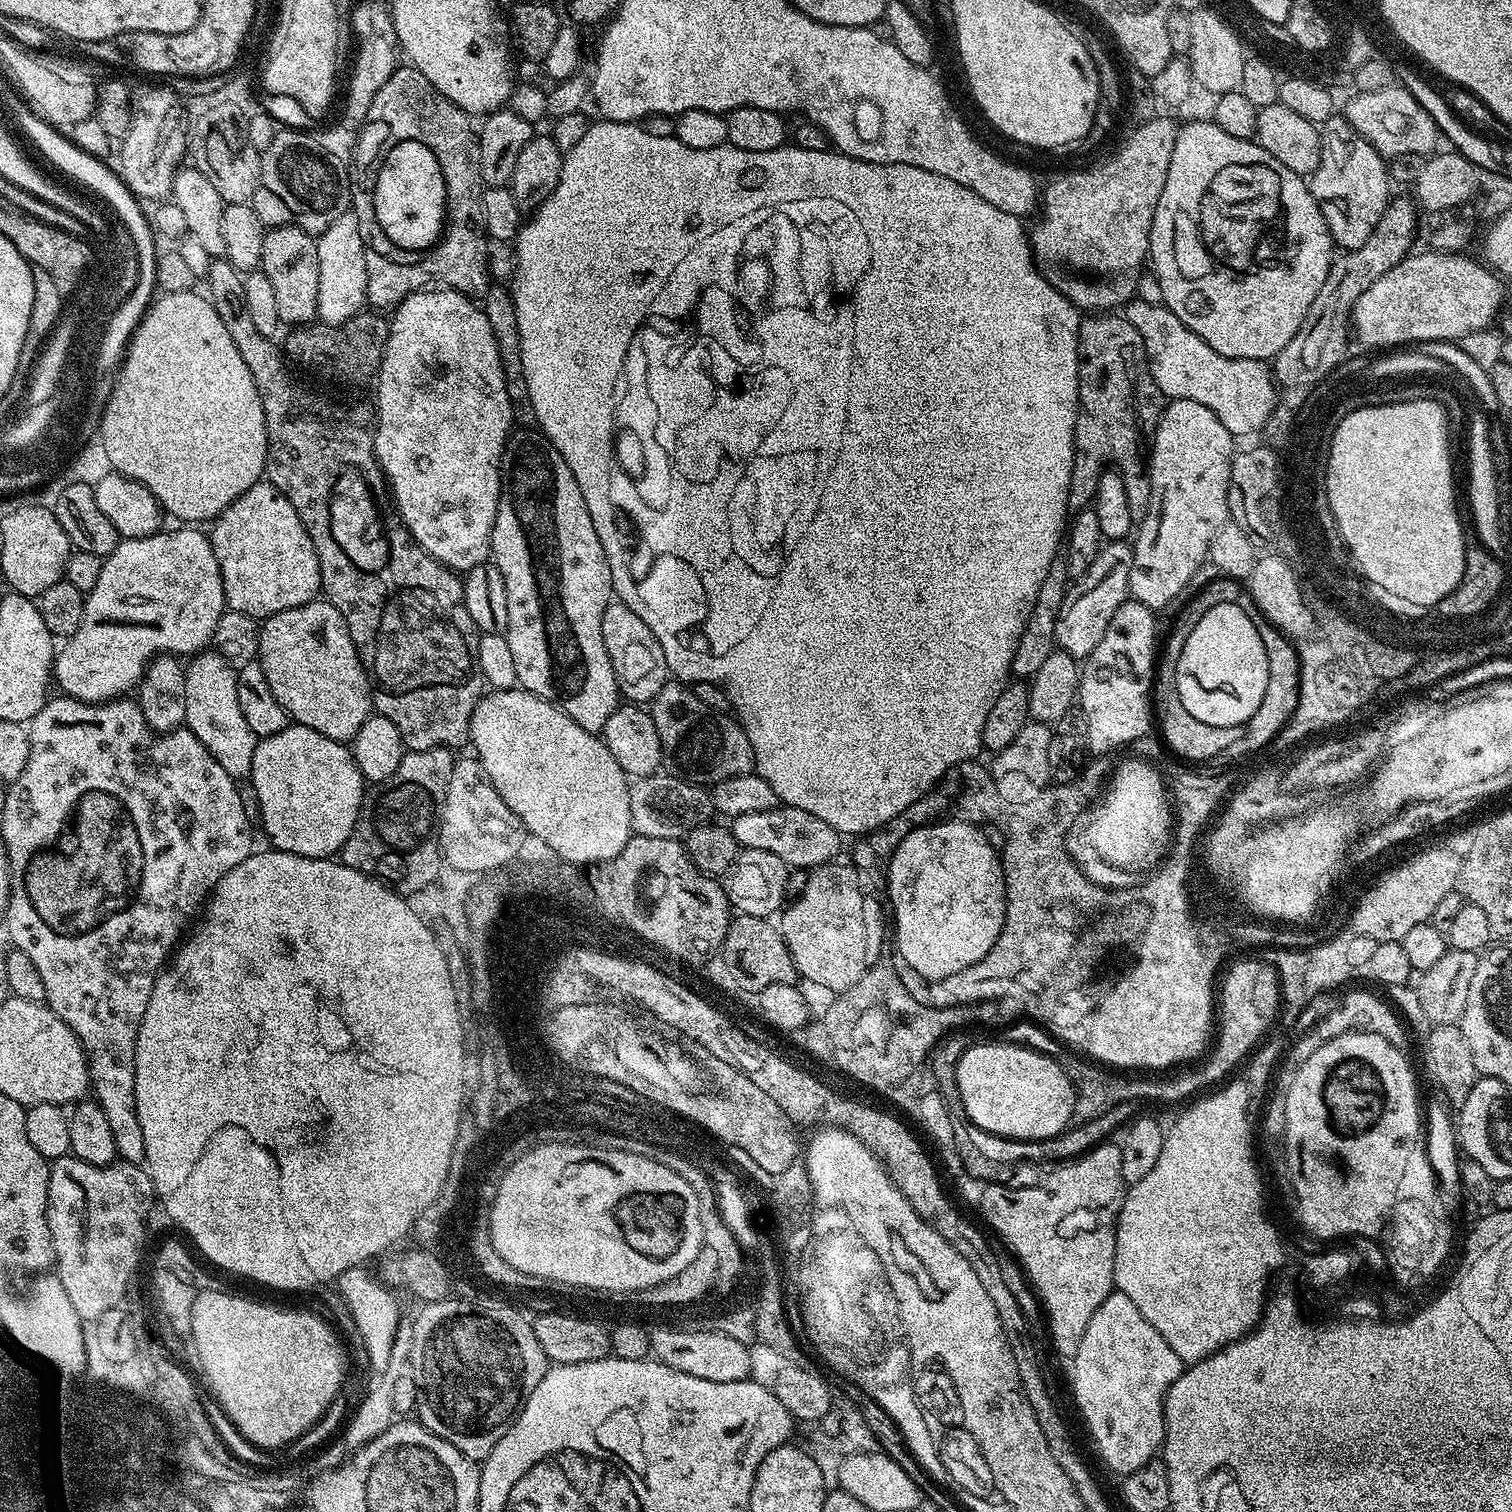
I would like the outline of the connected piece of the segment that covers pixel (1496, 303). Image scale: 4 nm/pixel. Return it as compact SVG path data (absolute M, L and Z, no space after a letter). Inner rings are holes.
M1427 251L1405 256L1358 298L1351 317L1356 340L1389 350L1411 340L1460 342L1463 336L1480 332L1495 320L1497 323L1506 303L1506 288L1499 275L1479 259L1471 260L1468 254Z

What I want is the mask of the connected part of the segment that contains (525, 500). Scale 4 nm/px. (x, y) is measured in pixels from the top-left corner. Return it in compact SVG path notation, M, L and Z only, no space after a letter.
M532 430L527 434L520 435L524 436L513 435L504 450L500 501L498 502L498 514L494 518L492 551L490 553L491 563L498 566L498 570L502 574L502 582L506 582L506 614L508 615L506 635L510 642L510 654L514 658L516 683L519 687L525 688L527 692L533 692L534 695L541 696L543 700L557 704L570 719L578 722L578 726L582 726L582 730L600 734L603 733L606 726L606 718L610 718L610 714L614 714L614 710L622 700L612 663L606 654L606 642L602 642L602 610L606 610L606 606L614 596L610 566L606 562L604 544L598 542L596 521L590 518L589 505L584 501L585 489L580 488L578 482L574 482L574 474L570 474L570 466L566 466L562 454L558 454L555 446L543 439L539 431Z

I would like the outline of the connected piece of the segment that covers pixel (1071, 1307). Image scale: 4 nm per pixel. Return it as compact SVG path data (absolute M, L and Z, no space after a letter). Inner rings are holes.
M1105 1142L1097 1144L1095 1148L1085 1152L1076 1159L1061 1163L1044 1181L1041 1182L1040 1188L1007 1188L1004 1182L992 1182L987 1185L988 1188L984 1193L979 1193L980 1208L984 1211L984 1220L1005 1240L1007 1251L1016 1257L1021 1269L1026 1273L1027 1279L1030 1281L1031 1287L1034 1289L1039 1303L1048 1311L1048 1332L1052 1335L1052 1344L1056 1347L1056 1352L1061 1358L1069 1358L1075 1354L1078 1342L1082 1342L1082 1334L1086 1334L1086 1326L1090 1326L1090 1318L1094 1314L1094 1310L1098 1310L1098 1306L1102 1306L1102 1302L1114 1290L1116 1279L1114 1278L1114 1254L1116 1253L1116 1223L1120 1217L1120 1211L1124 1205L1124 1193L1126 1185L1122 1178L1122 1154L1120 1153L1119 1143Z

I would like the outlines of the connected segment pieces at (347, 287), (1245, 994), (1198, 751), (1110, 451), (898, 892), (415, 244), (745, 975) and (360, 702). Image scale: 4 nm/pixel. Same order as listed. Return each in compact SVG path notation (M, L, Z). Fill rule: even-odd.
M347 211L318 236L318 310L319 323L341 324L365 307L367 298L364 251L366 243L356 233L356 220Z
M1240 960L1228 973L1224 976L1224 985L1218 988L1218 1024L1220 1020L1220 1037L1215 1037L1216 1049L1212 1052L1212 1057L1205 1062L1201 1068L1196 1068L1193 1072L1184 1072L1181 1076L1176 1076L1173 1080L1132 1080L1128 1081L1124 1074L1117 1074L1112 1070L1105 1070L1103 1067L1097 1066L1095 1063L1089 1062L1087 1059L1081 1058L1075 1051L1064 1050L1066 1052L1055 1053L1054 1059L1057 1066L1064 1071L1066 1078L1072 1083L1072 1089L1076 1091L1074 1098L1074 1106L1072 1107L1072 1120L1076 1124L1085 1124L1094 1118L1098 1118L1098 1114L1102 1114L1106 1110L1110 1110L1110 1106L1118 1106L1119 1104L1127 1104L1133 1098L1140 1100L1184 1100L1187 1096L1195 1097L1197 1094L1203 1093L1207 1084L1212 1084L1215 1080L1223 1081L1228 1071L1239 1062L1243 1061L1259 1045L1259 1040L1263 1038L1264 1031L1272 1024L1272 1019L1278 1016L1278 1009L1281 1007L1280 981L1277 979L1276 969L1271 963L1263 964L1260 960Z
M1157 659L1156 671L1153 679L1152 704L1157 727L1160 726L1160 738L1163 745L1175 756L1183 761L1202 762L1217 756L1221 757L1240 735L1239 728L1209 726L1200 723L1182 704L1177 690L1177 662L1172 660L1172 668L1164 668L1164 661ZM1164 684L1172 688L1172 692L1164 692Z
M1088 314L1080 322L1080 412L1076 415L1076 457L1070 478L1068 507L1073 513L1093 503L1100 475L1111 466L1126 486L1133 521L1146 518L1150 506L1150 478L1146 475L1146 453L1150 441L1160 425L1160 416L1166 407L1166 397L1160 393L1148 369L1142 334L1134 330L1130 321L1120 314Z
M931 823L911 831L902 840L902 845L898 846L898 850L892 856L892 862L888 867L886 892L890 894L890 902L894 912L896 944L899 952L897 955L899 959L913 966L914 970L918 970L918 974L921 974L924 980L948 978L952 974L964 970L966 966L980 961L989 952L994 942L997 941L998 934L1001 933L1001 928L1005 924L1005 876L1003 874L1003 868L996 864L990 848L982 840L982 836L978 832L974 832L972 828L966 828L966 826L942 826L942 828L938 828L935 824Z
M403 141L388 151L375 179L376 193L372 196L372 204L376 207L376 220L388 235L389 242L400 248L427 249L430 242L437 239L438 226L446 219L444 172L436 153L422 142Z
M737 915L726 930L724 945L727 947L727 962L732 975L744 988L755 990L757 994L771 984L796 984L798 973L794 958L786 946L779 927L771 919L763 916Z
M317 598L302 606L282 610L259 625L259 640L258 663L262 666L262 674L266 674L274 698L278 698L289 717L310 730L318 730L318 734L326 734L326 738L351 742L358 730L362 730L362 722L373 715L374 688L370 683L369 669L360 660L344 616L337 608L328 599Z

